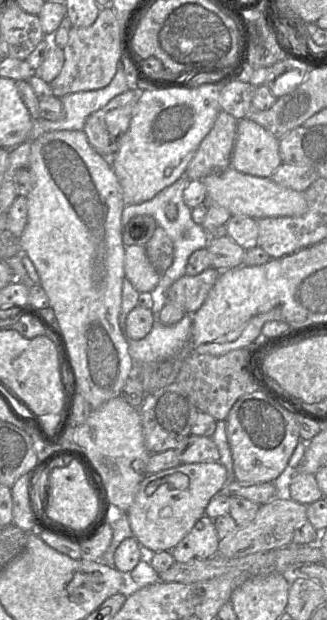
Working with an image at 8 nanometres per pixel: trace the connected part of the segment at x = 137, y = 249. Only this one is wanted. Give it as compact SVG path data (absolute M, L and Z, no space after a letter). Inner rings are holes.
M145 246L125 247L124 273L139 293L151 292L160 281L160 274L151 264Z

